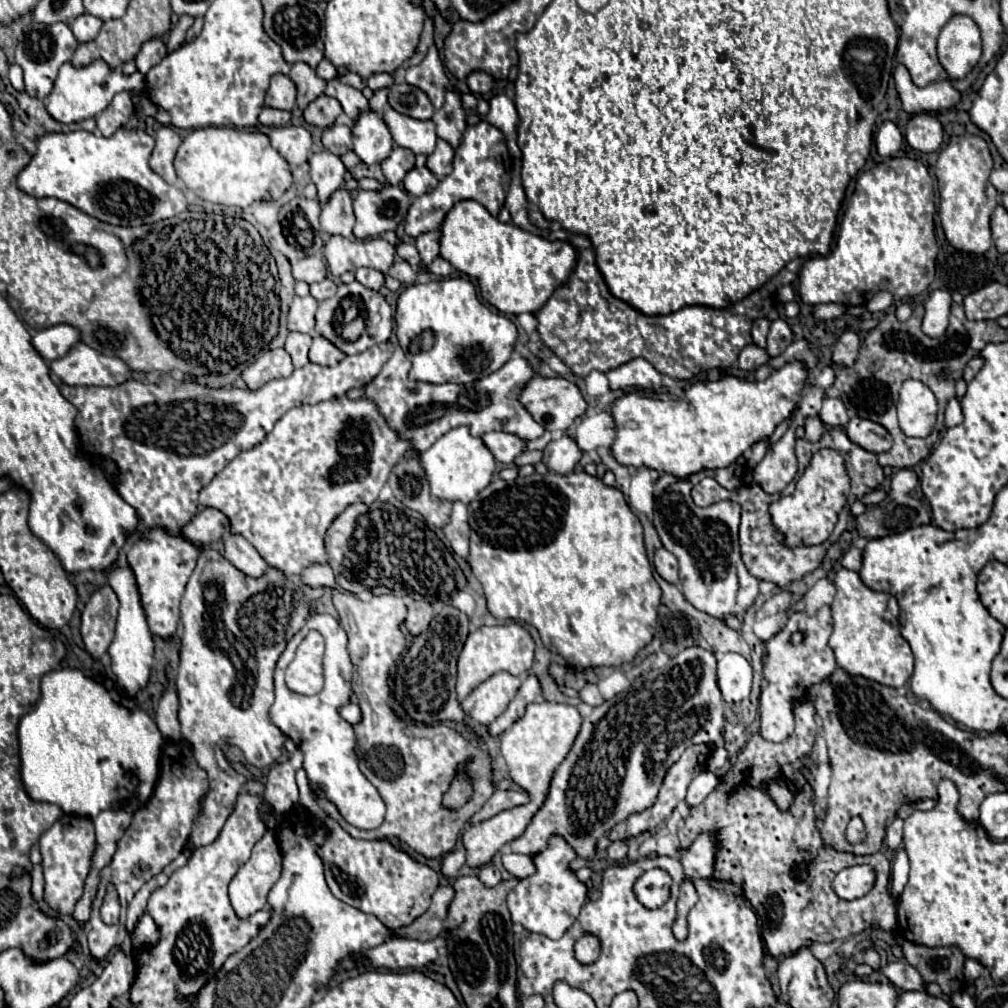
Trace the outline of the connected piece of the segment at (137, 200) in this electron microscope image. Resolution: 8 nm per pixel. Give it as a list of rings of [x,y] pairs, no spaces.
[[[117,130],[111,138],[95,136],[93,132],[67,132],[67,134],[45,134],[37,142],[39,150],[31,158],[29,166],[17,176],[17,186],[35,198],[57,198],[63,200],[85,214],[117,226],[141,226],[155,224],[159,220],[177,216],[187,210],[187,200],[181,188],[167,184],[157,172],[151,170],[149,158],[155,148],[153,136],[143,130]]]

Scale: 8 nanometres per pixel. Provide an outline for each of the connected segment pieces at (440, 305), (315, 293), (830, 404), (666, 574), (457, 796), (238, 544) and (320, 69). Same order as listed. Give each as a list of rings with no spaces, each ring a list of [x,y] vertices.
[[[437,278],[407,286],[397,300],[397,338],[413,362],[409,376],[431,384],[467,384],[489,376],[513,354],[517,326],[487,308],[467,278]]]
[[[325,278],[325,280],[317,282],[317,284],[311,284],[311,296],[315,300],[325,300],[329,296],[335,296],[335,292],[337,292],[337,286],[335,286],[335,282],[331,278]]]
[[[825,398],[823,408],[819,412],[819,418],[829,426],[845,426],[849,422],[847,410],[839,398]]]
[[[659,548],[655,552],[655,558],[653,558],[653,564],[655,564],[655,570],[659,572],[659,576],[671,584],[679,584],[679,576],[677,576],[677,558],[667,552],[665,548]]]
[[[467,762],[457,766],[457,774],[443,796],[443,806],[449,810],[459,810],[473,796],[473,778],[467,776]]]
[[[229,536],[225,540],[225,558],[243,574],[251,578],[261,578],[269,564],[259,556],[259,552],[243,538],[243,536]]]
[[[323,58],[323,60],[319,62],[319,66],[317,66],[317,74],[319,74],[323,80],[331,80],[333,76],[339,76],[337,70],[335,70],[335,66],[333,66],[327,58]]]

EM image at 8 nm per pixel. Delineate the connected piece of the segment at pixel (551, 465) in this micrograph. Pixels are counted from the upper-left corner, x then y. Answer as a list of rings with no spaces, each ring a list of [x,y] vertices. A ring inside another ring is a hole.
[[[561,434],[545,446],[543,462],[547,464],[549,470],[557,474],[569,474],[575,468],[575,464],[581,460],[581,454],[583,452],[577,448],[575,440],[567,434]]]

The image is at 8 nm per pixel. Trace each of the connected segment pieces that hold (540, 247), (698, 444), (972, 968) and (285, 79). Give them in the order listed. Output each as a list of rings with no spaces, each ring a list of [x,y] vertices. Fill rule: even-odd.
[[[461,200],[461,204],[455,204],[451,212],[445,216],[445,222],[441,224],[441,256],[451,262],[453,268],[459,272],[477,278],[481,292],[485,300],[495,306],[501,314],[507,316],[519,316],[523,312],[537,314],[545,300],[561,286],[565,280],[569,280],[575,264],[577,264],[577,250],[565,242],[565,240],[545,240],[537,234],[531,234],[519,226],[513,226],[511,222],[505,224],[497,218],[493,218],[481,204],[475,200]]]
[[[793,360],[765,380],[723,376],[715,382],[695,382],[683,396],[669,400],[629,392],[611,406],[617,426],[613,456],[625,466],[645,464],[677,478],[687,478],[705,468],[725,468],[755,442],[767,440],[783,420],[793,416],[807,378],[807,366]]]
[[[967,958],[965,960],[965,978],[967,978],[969,984],[973,984],[981,976],[983,970],[985,970],[983,964],[979,964],[977,960],[973,960],[973,958]]]
[[[285,74],[271,76],[271,86],[265,96],[265,106],[279,110],[293,110],[295,100],[297,100],[295,82]]]

